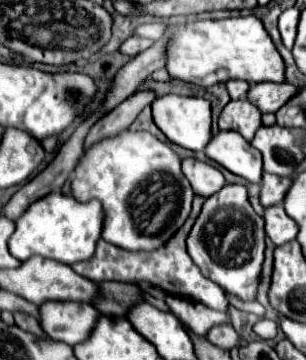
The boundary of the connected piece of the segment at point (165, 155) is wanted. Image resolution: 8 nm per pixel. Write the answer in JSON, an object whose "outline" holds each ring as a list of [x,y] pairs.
{"outline":[[[126,131],[126,133],[118,133],[116,137],[110,137],[110,141],[98,141],[96,145],[92,145],[92,149],[86,149],[82,159],[78,161],[76,169],[74,169],[74,175],[72,175],[72,195],[78,199],[78,201],[90,201],[90,199],[98,199],[102,205],[104,205],[104,233],[102,233],[102,239],[106,239],[108,243],[112,245],[118,245],[122,249],[128,249],[128,251],[154,251],[158,247],[162,247],[178,229],[180,225],[186,221],[188,213],[190,213],[190,205],[192,205],[192,187],[188,183],[188,179],[184,177],[182,169],[180,169],[180,157],[162,141],[158,141],[154,135],[150,135],[148,131]]]}

